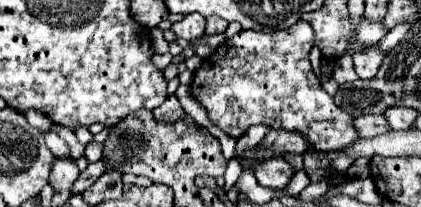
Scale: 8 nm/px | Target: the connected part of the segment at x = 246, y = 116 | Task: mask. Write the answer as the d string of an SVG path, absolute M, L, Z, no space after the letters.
M298 21L290 29L276 31L276 33L258 33L258 31L240 31L234 37L226 39L214 53L202 61L200 69L194 71L190 91L196 101L206 109L208 119L220 127L230 137L240 137L252 125L264 123L274 129L298 131L308 137L310 145L318 151L342 151L350 147L354 141L360 139L354 117L342 111L334 99L322 89L318 75L310 65L310 49L314 45L314 29L308 21Z

